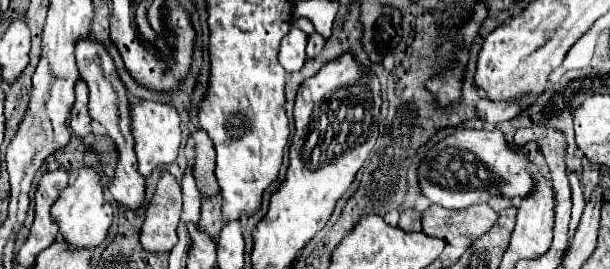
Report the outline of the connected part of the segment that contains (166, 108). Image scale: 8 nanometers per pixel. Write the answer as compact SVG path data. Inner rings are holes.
M138 100L130 104L130 130L134 136L134 150L138 156L138 168L144 178L160 164L172 164L178 156L180 148L180 118L172 104L152 102L152 100Z

